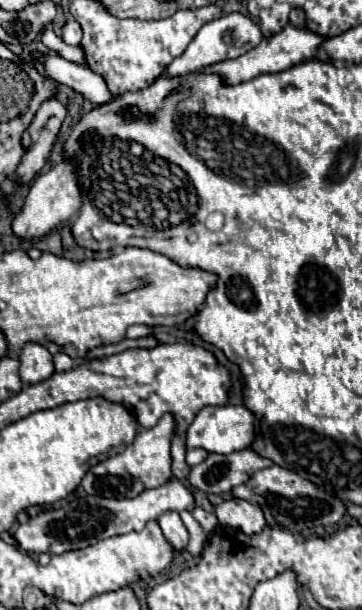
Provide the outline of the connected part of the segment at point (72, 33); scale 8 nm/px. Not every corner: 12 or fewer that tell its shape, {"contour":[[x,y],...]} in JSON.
{"contour":[[76,19],[62,29],[62,39],[68,45],[80,45],[82,31]]}

